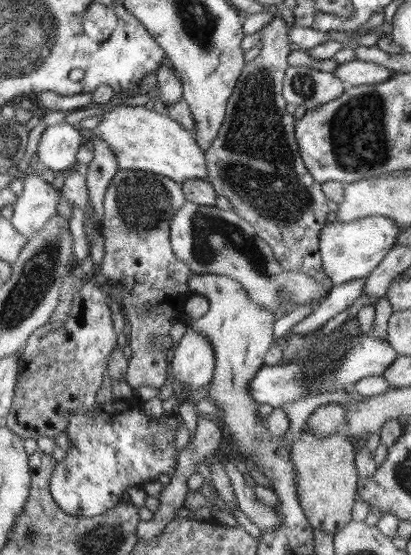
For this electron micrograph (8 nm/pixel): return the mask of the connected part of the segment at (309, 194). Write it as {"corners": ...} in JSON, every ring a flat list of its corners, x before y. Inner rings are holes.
{"corners":[[274,16,267,26,261,29,260,54,256,60,245,64,238,77,238,82,230,95,226,107,226,116,218,134,210,147,206,149,205,159,208,181,218,196,226,198,232,204,232,211,240,218,249,222,256,234,270,245,276,261,284,269,300,271,320,281,330,290,333,284,322,268,320,257,320,230,324,228,328,209,328,197,324,194,321,184,314,181,303,163,300,149,294,137,294,117,286,111,286,100,282,96,282,88,288,56,294,49,287,36,287,26,284,19]]}

